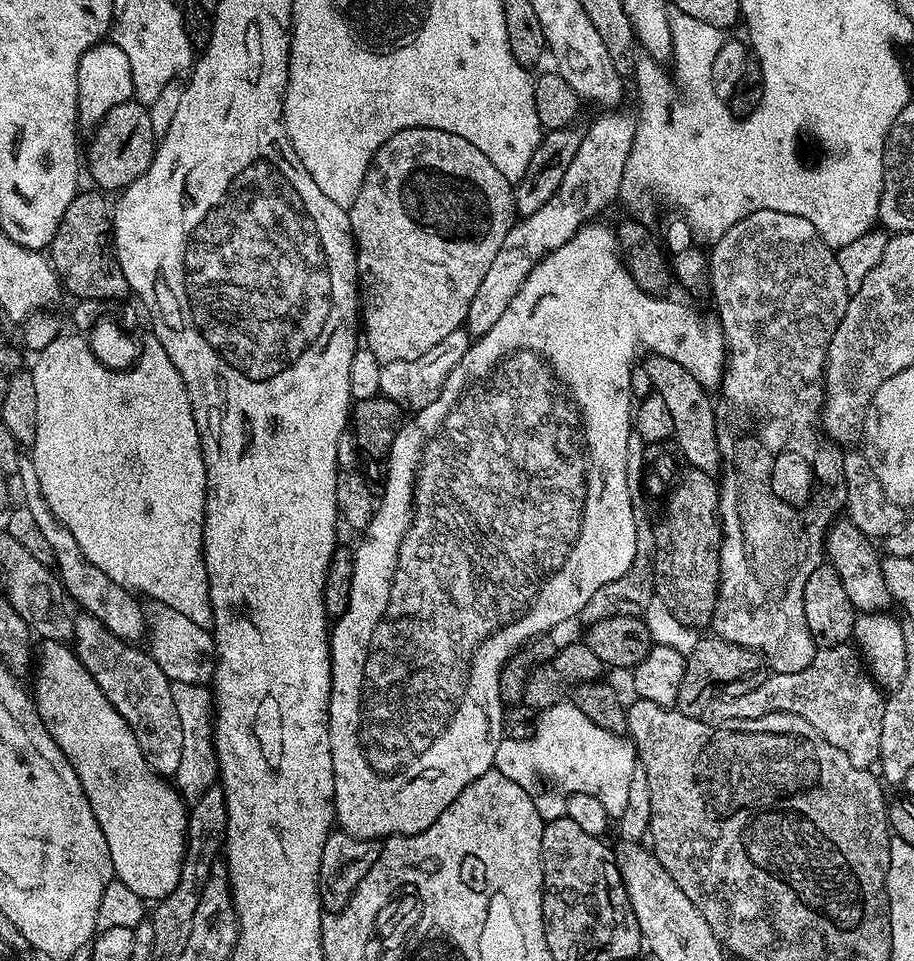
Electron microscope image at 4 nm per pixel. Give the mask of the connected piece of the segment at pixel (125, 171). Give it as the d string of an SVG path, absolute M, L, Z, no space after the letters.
M135 99L114 106L100 120L94 129L92 141L86 144L86 172L92 175L97 189L128 190L132 183L143 181L148 167L157 159L154 126L150 126L150 114L145 105Z

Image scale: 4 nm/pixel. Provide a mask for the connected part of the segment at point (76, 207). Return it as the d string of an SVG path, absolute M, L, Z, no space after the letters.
M77 191L76 197L66 206L62 222L50 245L50 263L62 285L63 291L76 300L123 301L130 289L126 274L116 261L112 246L112 213L110 204L104 201L105 193Z

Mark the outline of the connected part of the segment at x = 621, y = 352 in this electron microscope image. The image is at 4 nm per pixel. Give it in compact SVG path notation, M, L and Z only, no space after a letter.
M589 222L585 224L584 227L576 231L574 238L570 238L570 242L558 246L558 250L554 250L548 256L543 256L532 267L530 274L522 282L518 294L514 294L514 298L510 298L510 306L506 306L502 318L498 318L498 322L494 322L494 326L490 326L490 330L485 336L477 336L474 342L469 343L466 354L462 354L458 366L454 366L454 370L450 370L438 398L434 402L430 402L430 406L419 409L413 415L416 417L409 424L408 421L401 423L400 427L396 429L392 449L388 451L386 457L388 481L384 484L384 493L381 496L379 493L376 510L372 513L372 520L368 523L368 527L363 529L361 536L364 537L361 538L360 545L355 545L354 548L348 609L346 614L335 617L330 628L332 693L328 707L328 729L330 730L330 754L334 766L335 823L343 832L359 840L383 841L390 836L413 836L426 830L435 822L438 814L442 814L442 810L446 810L446 806L450 806L450 802L454 802L454 798L458 798L458 794L462 794L462 790L466 790L466 786L470 786L470 782L482 778L482 774L493 771L494 754L498 754L498 746L505 739L504 709L506 706L501 702L500 691L498 690L500 672L504 668L504 663L510 657L515 656L529 640L543 637L548 634L551 628L558 627L563 620L568 620L571 616L579 617L587 608L590 598L594 598L594 594L598 594L600 588L622 578L622 574L626 574L630 570L636 553L636 539L634 538L634 510L630 510L630 494L626 490L626 450L628 449L630 434L634 431L634 401L631 397L630 374L641 355L640 347L648 348L644 350L662 350L663 356L674 358L674 362L686 366L686 370L690 370L690 374L694 374L698 378L698 382L709 390L715 389L723 381L726 367L726 345L724 331L720 329L719 319L700 320L698 313L691 312L684 304L675 304L672 298L647 296L638 286L638 282L634 282L634 278L628 273L628 268L624 265L620 255L620 246L616 242L615 231L600 223Z

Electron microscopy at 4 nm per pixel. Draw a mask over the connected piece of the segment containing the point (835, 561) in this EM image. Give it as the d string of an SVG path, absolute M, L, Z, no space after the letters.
M838 518L829 525L825 532L825 555L827 561L842 579L842 586L849 595L851 604L857 613L887 613L894 601L890 590L886 588L883 578L881 555L876 554L876 548L869 536L854 526L852 520Z

